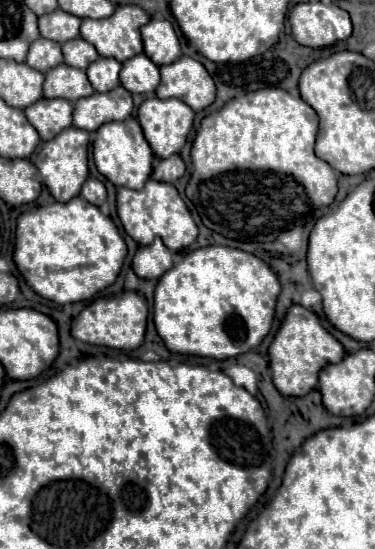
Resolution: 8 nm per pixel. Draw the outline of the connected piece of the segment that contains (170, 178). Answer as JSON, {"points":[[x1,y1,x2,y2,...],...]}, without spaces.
{"points":[[174,154,170,158,158,160,158,164,154,166,152,178,160,180,160,182,176,182,180,176,184,176,186,172,186,164,182,160,180,154]]}

